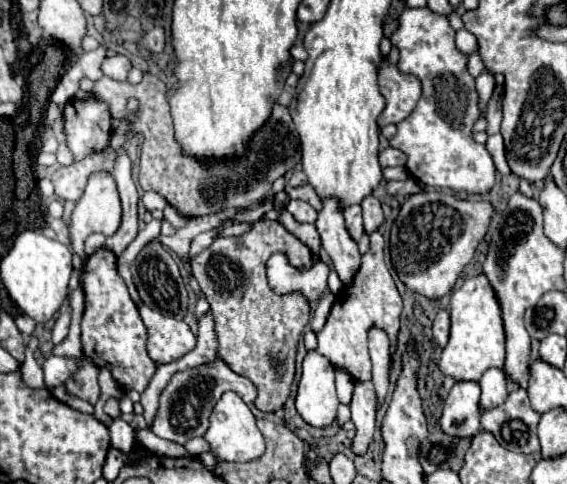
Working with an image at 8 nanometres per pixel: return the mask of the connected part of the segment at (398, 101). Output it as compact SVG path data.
M383 66L379 74L379 90L387 100L385 110L379 116L379 126L399 124L411 114L421 98L421 84L415 76L401 74L395 66Z

